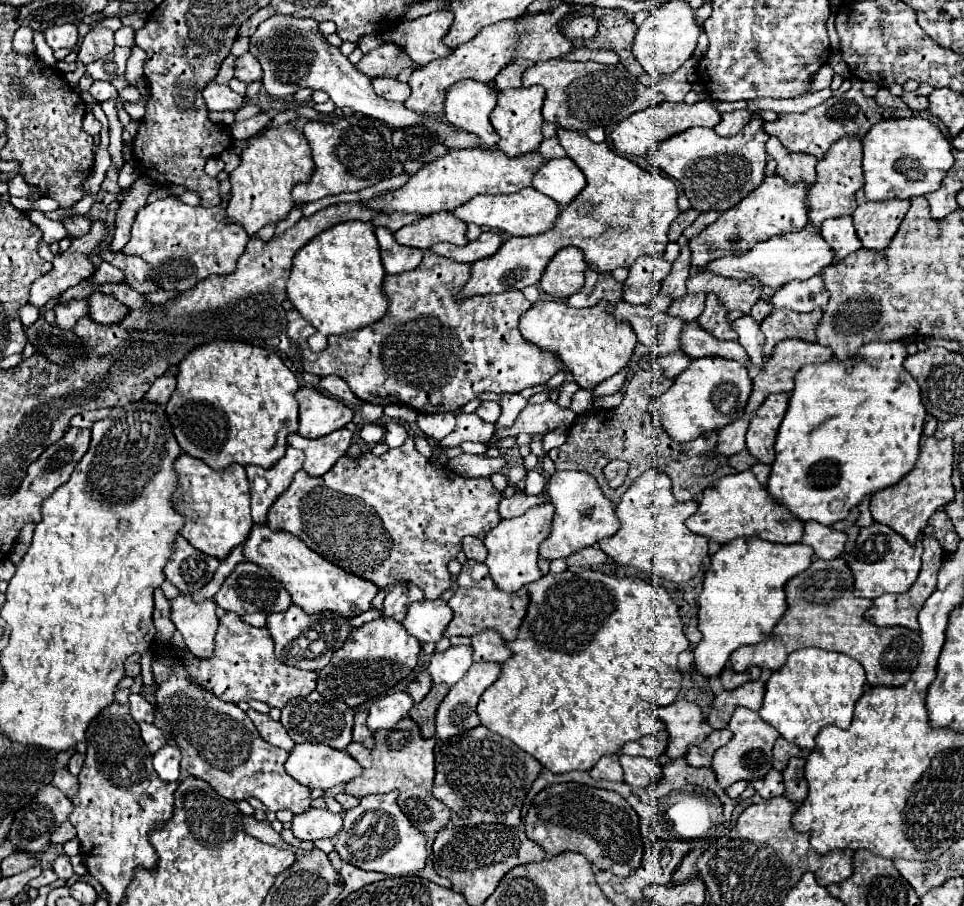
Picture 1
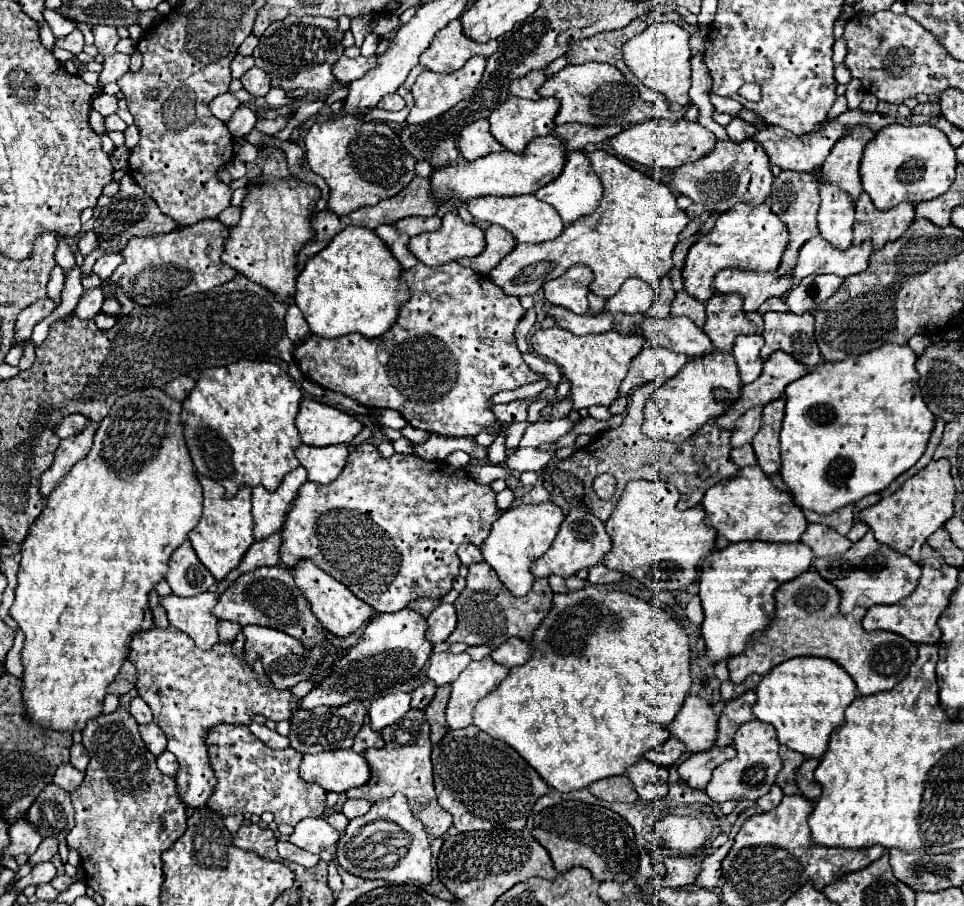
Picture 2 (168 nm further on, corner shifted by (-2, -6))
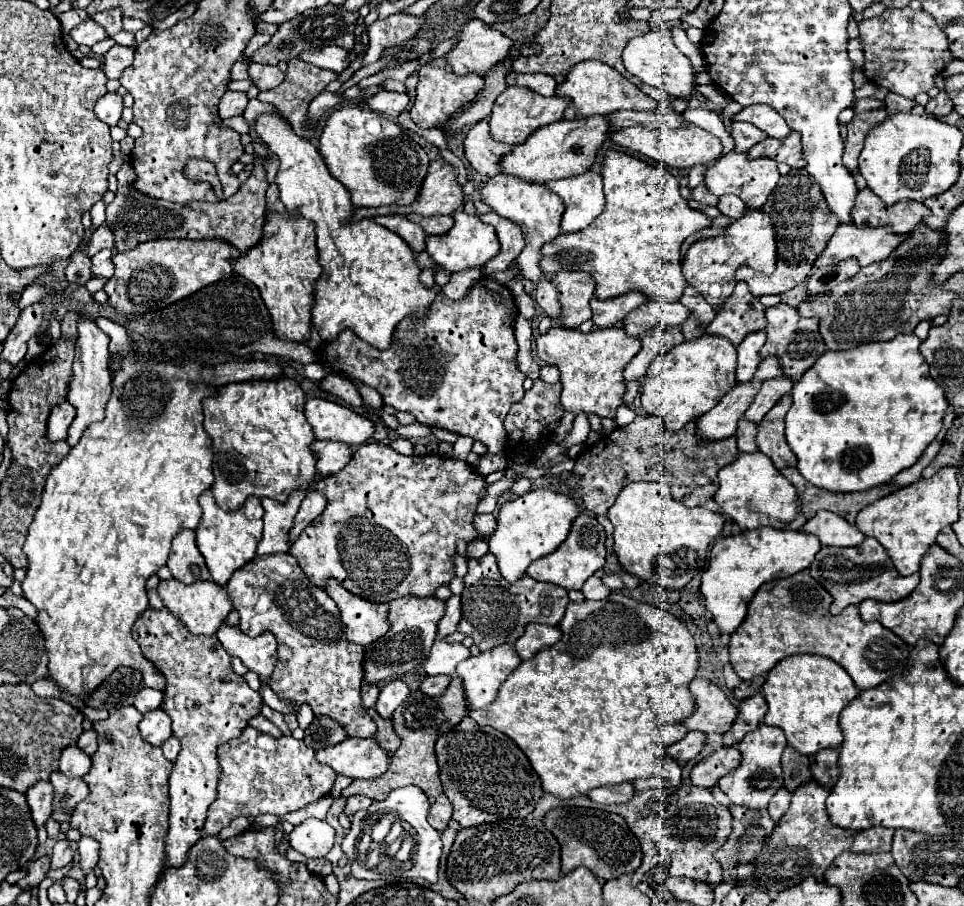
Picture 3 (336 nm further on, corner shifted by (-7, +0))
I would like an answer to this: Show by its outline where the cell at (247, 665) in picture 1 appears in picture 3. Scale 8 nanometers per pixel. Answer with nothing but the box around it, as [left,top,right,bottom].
[132,607,264,867]

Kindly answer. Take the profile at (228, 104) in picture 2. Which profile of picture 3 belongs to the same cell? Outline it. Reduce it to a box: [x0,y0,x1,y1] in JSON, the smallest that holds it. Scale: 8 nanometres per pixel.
[218,91,248,119]

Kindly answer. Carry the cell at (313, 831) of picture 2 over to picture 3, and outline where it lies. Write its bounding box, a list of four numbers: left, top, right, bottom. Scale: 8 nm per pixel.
[290,819,334,857]

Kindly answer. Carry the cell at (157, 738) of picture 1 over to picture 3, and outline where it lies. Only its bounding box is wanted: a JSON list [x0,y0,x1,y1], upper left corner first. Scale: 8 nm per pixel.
[140,709,172,747]

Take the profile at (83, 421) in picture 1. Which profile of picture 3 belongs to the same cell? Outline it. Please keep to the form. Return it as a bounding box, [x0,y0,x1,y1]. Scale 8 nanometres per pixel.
[48,401,76,441]

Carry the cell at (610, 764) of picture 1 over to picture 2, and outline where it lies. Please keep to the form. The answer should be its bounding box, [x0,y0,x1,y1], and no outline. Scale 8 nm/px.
[589,775,637,803]

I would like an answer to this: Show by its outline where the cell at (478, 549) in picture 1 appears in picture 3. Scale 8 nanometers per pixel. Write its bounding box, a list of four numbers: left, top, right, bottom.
[466,539,488,559]

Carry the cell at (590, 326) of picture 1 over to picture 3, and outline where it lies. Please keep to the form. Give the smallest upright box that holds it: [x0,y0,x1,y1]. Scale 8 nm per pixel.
[536,327,642,417]

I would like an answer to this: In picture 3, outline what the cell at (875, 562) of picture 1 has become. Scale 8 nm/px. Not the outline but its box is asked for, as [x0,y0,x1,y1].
[810,537,920,615]

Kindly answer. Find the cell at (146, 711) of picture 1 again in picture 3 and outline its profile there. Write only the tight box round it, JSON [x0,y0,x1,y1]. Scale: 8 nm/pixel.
[134,687,162,715]

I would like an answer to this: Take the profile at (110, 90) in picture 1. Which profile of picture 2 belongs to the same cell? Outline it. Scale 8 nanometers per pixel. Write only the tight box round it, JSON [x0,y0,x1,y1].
[93,95,117,117]

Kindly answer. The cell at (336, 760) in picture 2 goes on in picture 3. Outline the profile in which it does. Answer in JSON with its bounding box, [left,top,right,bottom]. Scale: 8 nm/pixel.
[316,737,390,779]

